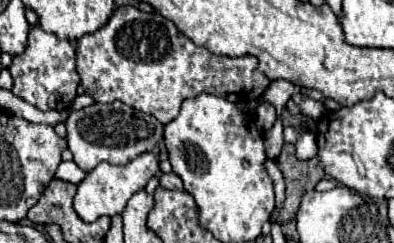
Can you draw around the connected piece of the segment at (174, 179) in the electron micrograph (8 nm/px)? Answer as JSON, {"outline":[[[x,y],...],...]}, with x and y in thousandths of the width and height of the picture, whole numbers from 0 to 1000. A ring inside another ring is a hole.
{"outline":[[[429,708],[429,716],[409,716],[409,724],[404,724],[404,749],[409,749],[409,765],[424,774],[424,782],[464,782],[464,749],[459,749],[459,733],[454,733],[449,716],[439,716],[439,708]]]}

